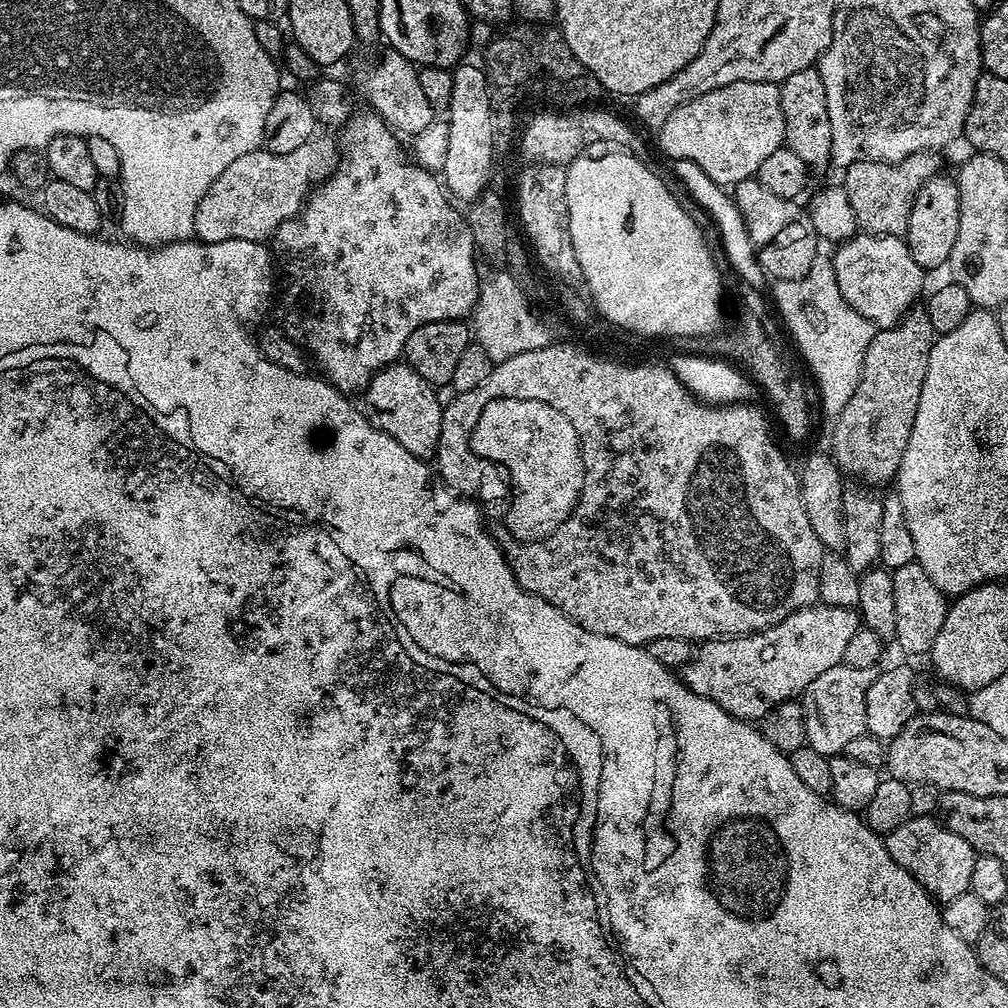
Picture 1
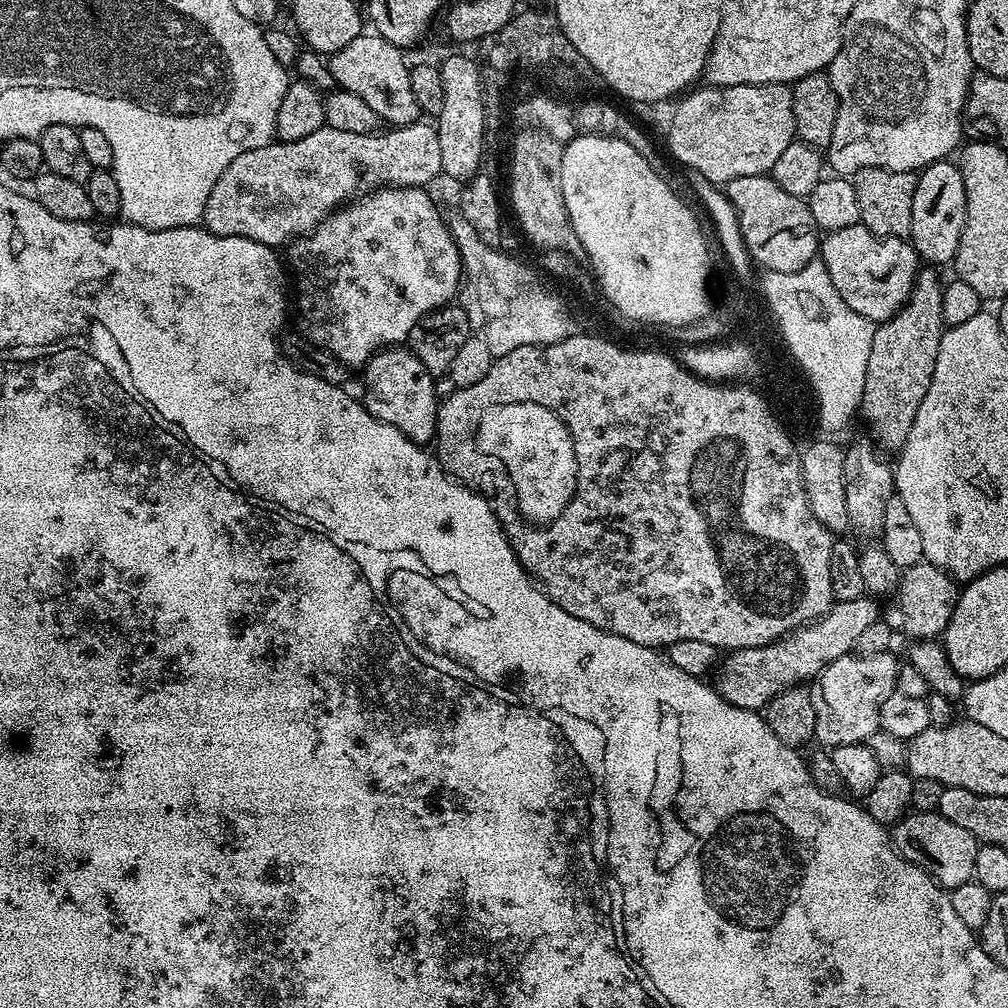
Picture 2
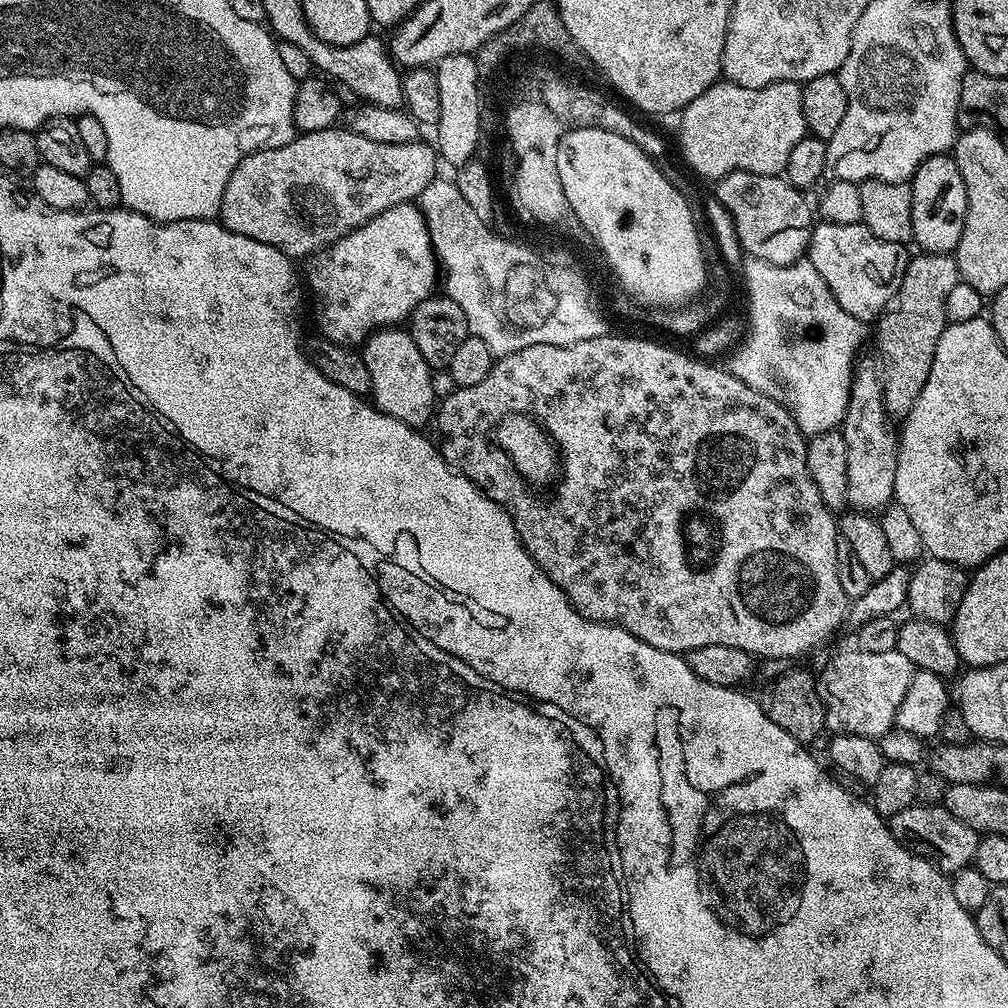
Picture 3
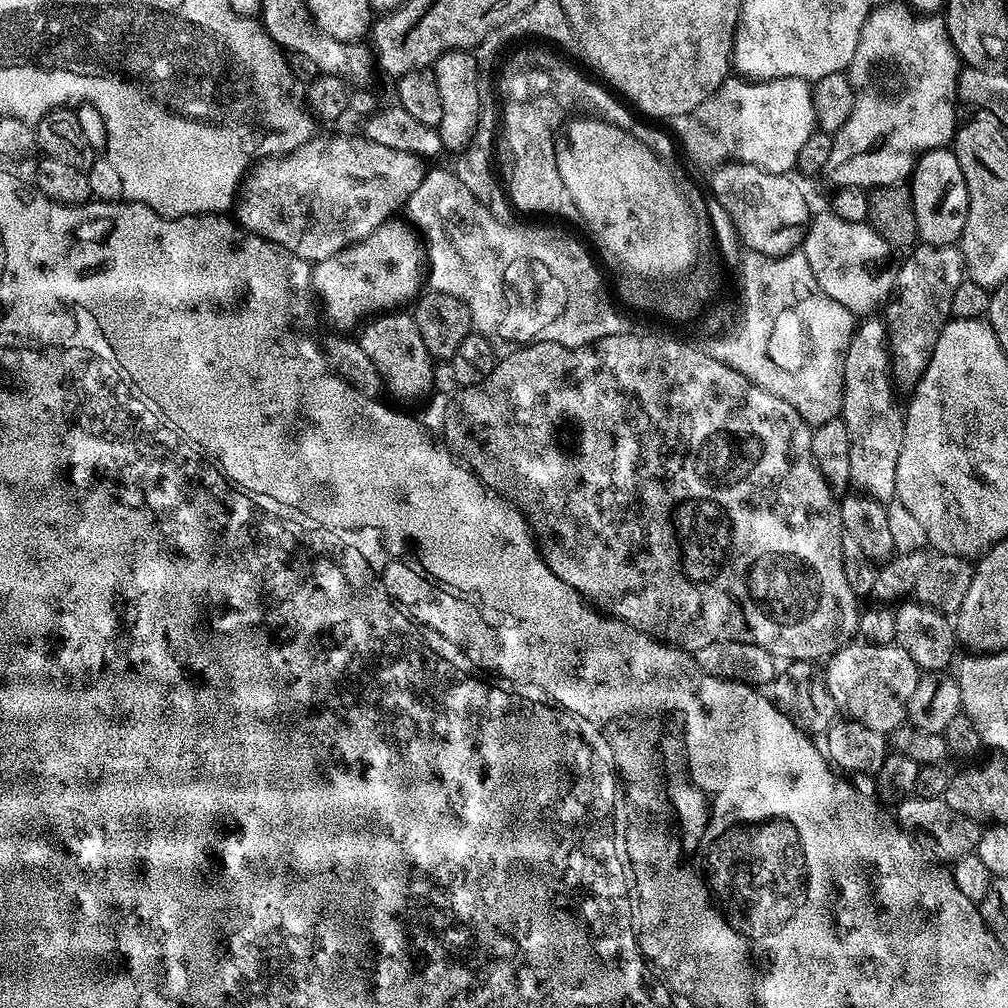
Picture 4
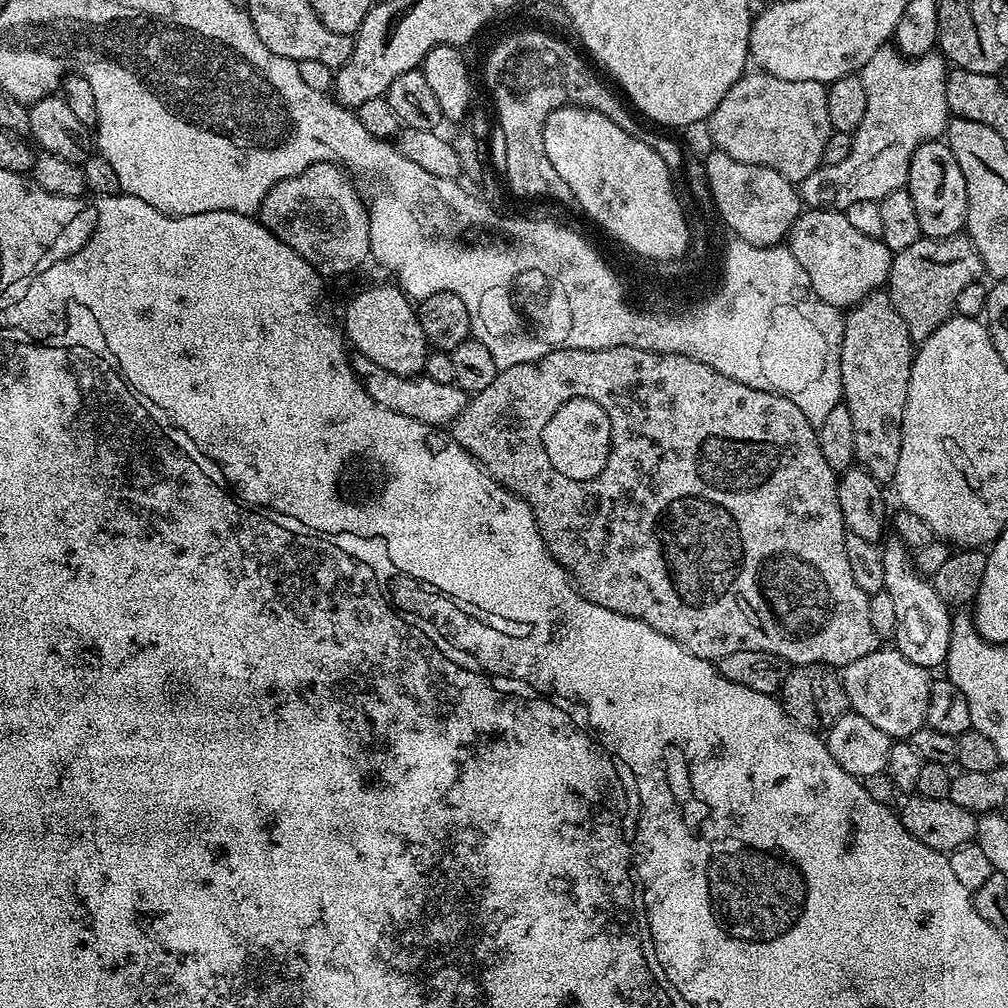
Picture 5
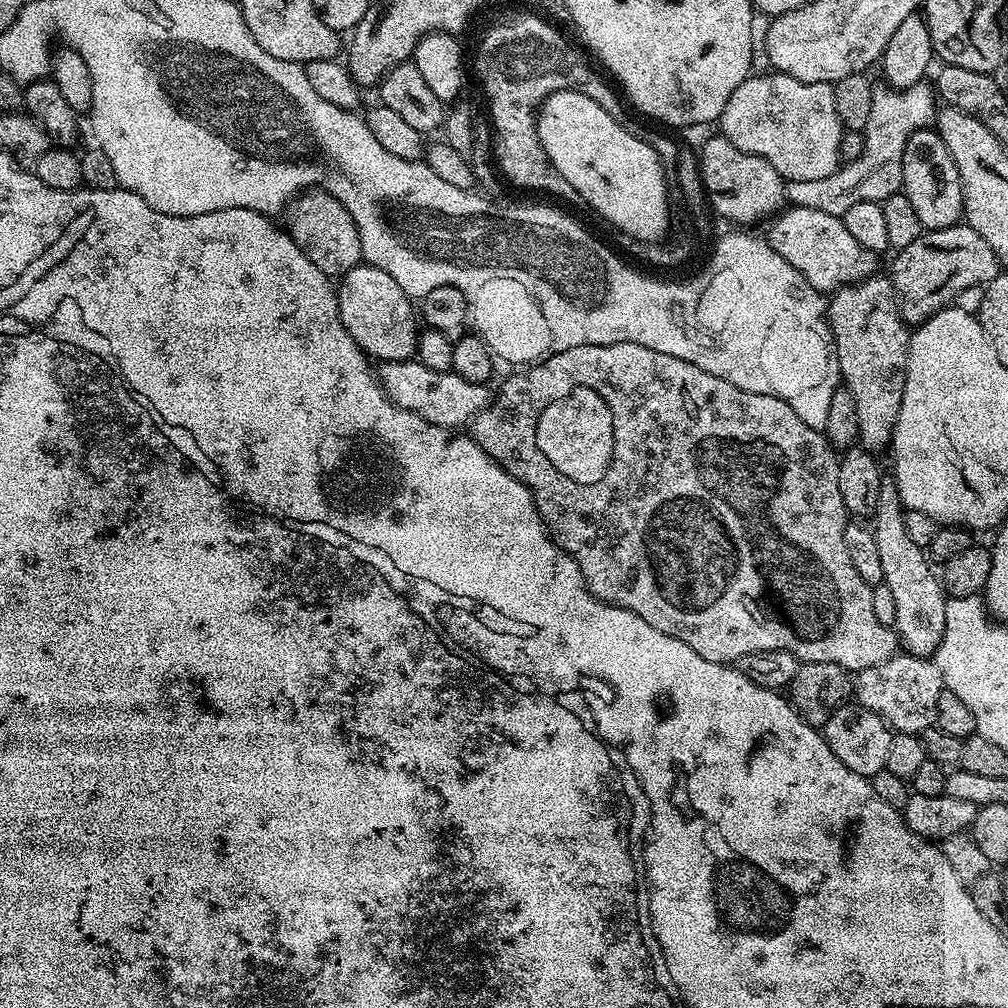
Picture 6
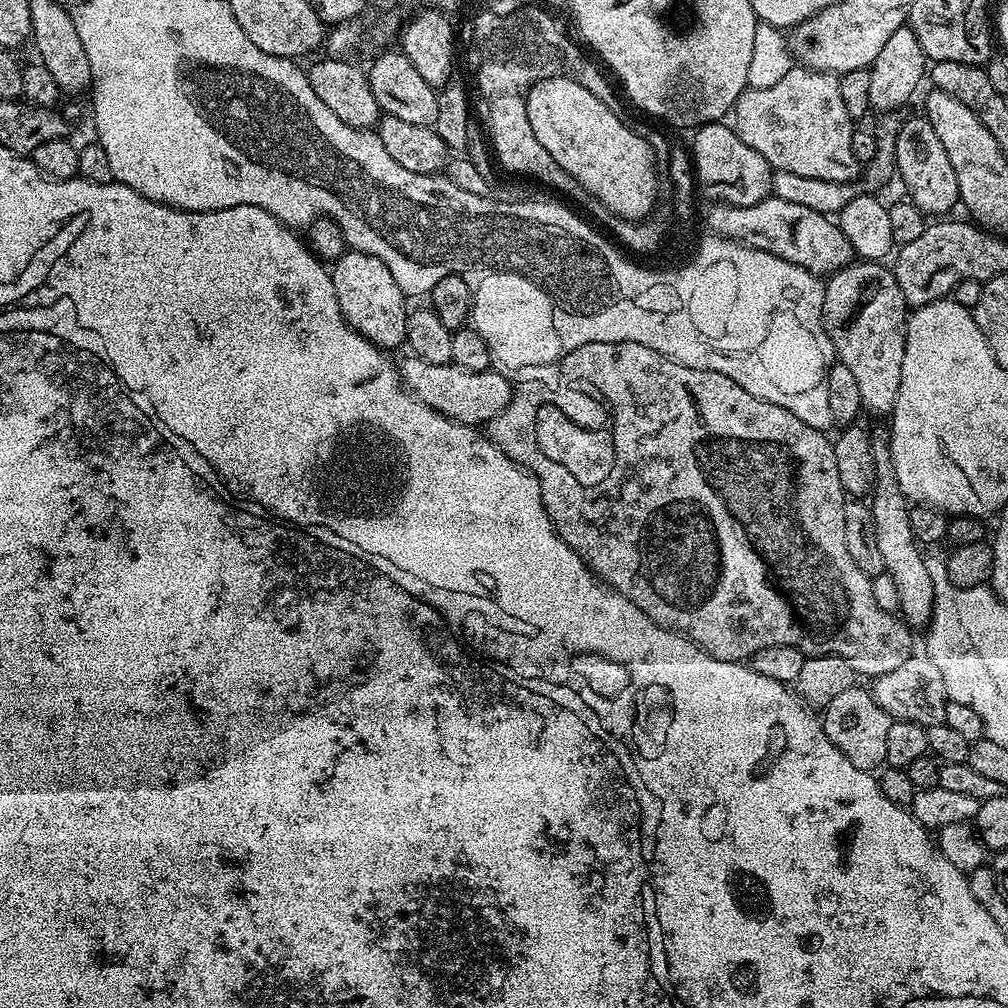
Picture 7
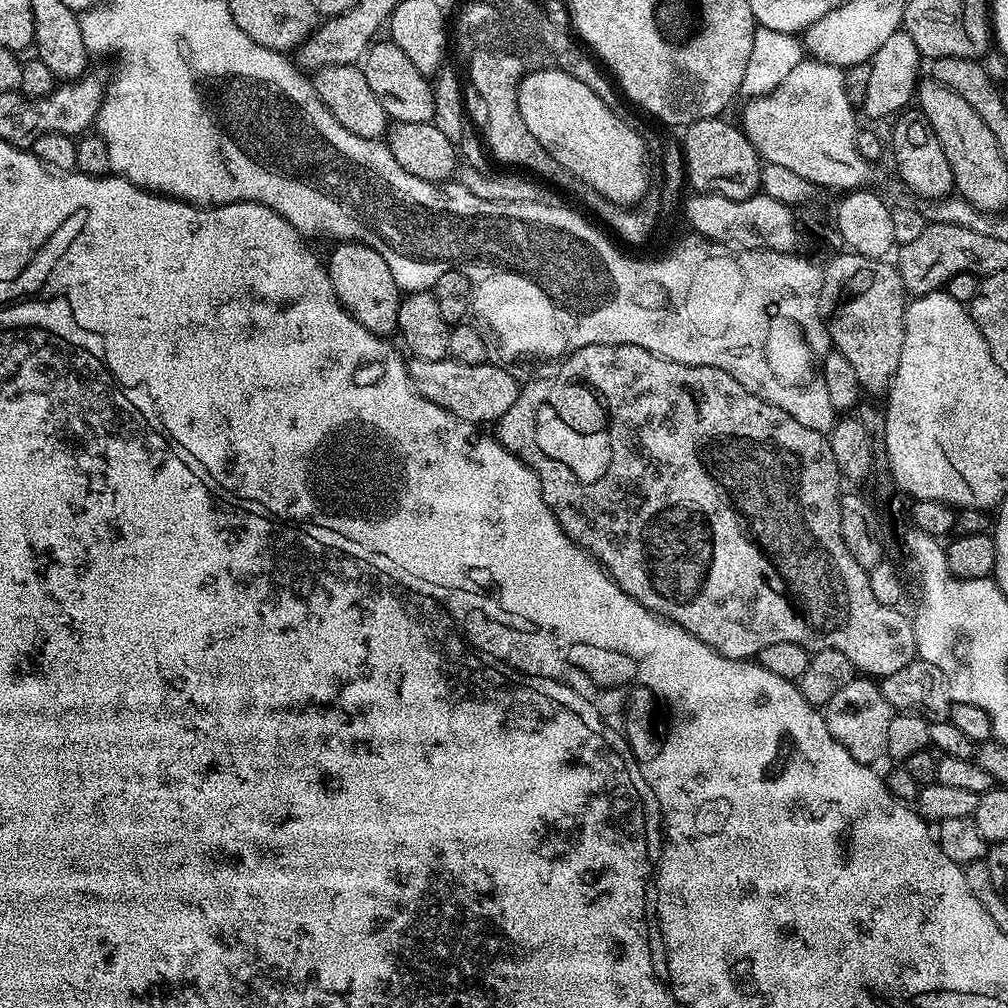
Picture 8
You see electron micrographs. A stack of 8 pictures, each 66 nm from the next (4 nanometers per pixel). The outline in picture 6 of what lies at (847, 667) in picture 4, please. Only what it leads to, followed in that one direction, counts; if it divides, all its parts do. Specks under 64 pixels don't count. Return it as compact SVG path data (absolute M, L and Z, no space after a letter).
M897 654L878 666L870 666L866 670L855 673L854 676L855 703L861 704L863 708L874 714L878 714L888 723L893 733L905 732L911 736L923 734L927 728L935 725L938 714L938 698L945 690L942 674L938 670L935 659L922 656Z

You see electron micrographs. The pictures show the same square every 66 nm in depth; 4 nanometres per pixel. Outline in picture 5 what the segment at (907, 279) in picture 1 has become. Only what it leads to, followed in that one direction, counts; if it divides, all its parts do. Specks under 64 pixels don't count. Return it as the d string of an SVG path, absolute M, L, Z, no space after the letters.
M808 208L801 211L794 226L788 231L786 247L798 258L798 266L806 270L806 278L810 278L810 286L830 306L841 310L853 308L858 302L862 302L872 292L881 291L888 283L890 266L894 255L883 240L862 234L846 218L843 211L831 208Z

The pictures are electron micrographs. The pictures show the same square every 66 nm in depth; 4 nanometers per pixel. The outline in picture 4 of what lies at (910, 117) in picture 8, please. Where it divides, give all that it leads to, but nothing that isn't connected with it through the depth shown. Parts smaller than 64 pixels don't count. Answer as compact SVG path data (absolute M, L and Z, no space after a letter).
M951 147L935 148L917 156L910 177L910 191L914 222L918 222L919 243L932 244L934 247L955 245L966 226L968 191L966 178L962 178L962 166L958 166L958 158Z

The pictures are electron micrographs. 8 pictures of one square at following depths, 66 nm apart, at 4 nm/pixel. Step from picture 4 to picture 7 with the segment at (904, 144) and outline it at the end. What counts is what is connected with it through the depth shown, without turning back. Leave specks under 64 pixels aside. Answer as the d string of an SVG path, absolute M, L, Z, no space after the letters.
M892 118L885 120L888 121L881 126L880 130L878 129L876 137L877 153L874 154L873 160L863 169L862 179L859 183L835 184L834 182L826 182L818 178L802 178L798 174L773 171L771 195L778 198L786 198L786 202L795 202L798 206L810 206L810 210L821 212L824 216L831 217L833 214L839 214L846 206L846 202L850 202L861 193L872 194L880 190L876 188L882 187L891 176L893 179L896 172L896 130L898 124L897 121L892 121Z

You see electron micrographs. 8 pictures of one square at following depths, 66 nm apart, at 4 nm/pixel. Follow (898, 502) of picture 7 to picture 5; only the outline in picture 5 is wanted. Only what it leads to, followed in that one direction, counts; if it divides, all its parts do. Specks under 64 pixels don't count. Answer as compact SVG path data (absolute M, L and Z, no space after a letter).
M899 538L891 539L885 539L882 544L882 570L886 570L884 586L890 598L894 598L894 611L898 617L894 647L910 662L935 670L948 658L953 613L938 590L934 590L931 579L916 571L914 556L909 548Z

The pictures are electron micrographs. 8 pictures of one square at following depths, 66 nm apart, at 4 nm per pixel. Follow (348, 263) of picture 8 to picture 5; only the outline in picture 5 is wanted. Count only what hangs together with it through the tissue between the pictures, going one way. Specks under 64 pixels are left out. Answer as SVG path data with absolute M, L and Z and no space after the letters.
M395 283L372 284L356 293L344 308L342 331L347 343L353 349L356 347L359 355L370 358L370 362L378 362L378 366L399 376L423 373L430 345L416 317L413 301Z

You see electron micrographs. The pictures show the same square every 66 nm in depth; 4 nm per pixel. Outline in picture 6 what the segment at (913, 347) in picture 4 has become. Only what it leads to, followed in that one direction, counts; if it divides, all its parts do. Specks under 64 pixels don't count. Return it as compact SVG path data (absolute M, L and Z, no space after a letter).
M961 222L942 230L923 231L910 245L899 249L892 260L890 279L904 323L915 326L949 307L966 286L988 284L1002 269L998 258L976 230Z

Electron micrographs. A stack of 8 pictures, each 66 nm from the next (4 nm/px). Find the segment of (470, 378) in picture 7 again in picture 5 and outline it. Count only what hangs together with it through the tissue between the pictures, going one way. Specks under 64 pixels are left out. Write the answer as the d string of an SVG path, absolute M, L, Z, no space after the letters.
M356 354L351 357L352 369L362 382L366 394L374 398L378 406L386 410L394 410L394 414L406 414L406 418L414 418L429 428L443 429L462 414L470 396L457 386L446 382L434 382L434 378L425 376L399 376L390 370L378 366L378 362L370 362L370 358Z

